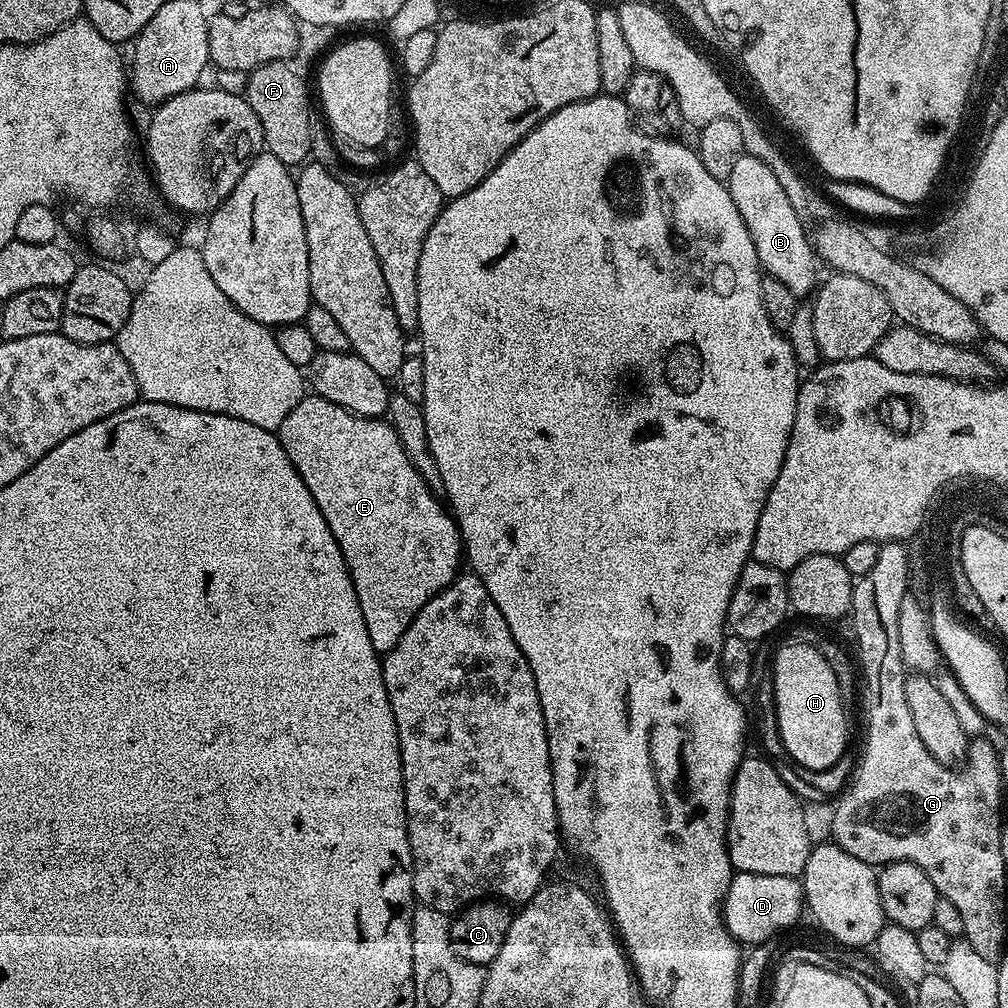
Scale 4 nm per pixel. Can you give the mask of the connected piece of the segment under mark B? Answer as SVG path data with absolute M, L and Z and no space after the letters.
M744 155L732 167L726 183L730 198L734 198L734 206L738 206L738 214L742 214L742 222L746 222L746 230L750 230L761 269L783 282L797 298L804 298L808 291L809 295L818 284L818 257L810 232L804 229L807 228L805 221L794 214L781 183L774 178L774 170L761 159Z

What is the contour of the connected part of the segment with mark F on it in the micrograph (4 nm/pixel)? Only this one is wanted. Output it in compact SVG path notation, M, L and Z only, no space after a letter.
M281 60L263 64L248 73L248 85L243 95L262 126L264 148L270 154L274 154L274 158L278 158L278 162L289 166L303 165L311 157L308 155L312 152L312 104L308 101L308 88L299 75L303 76L291 64Z

